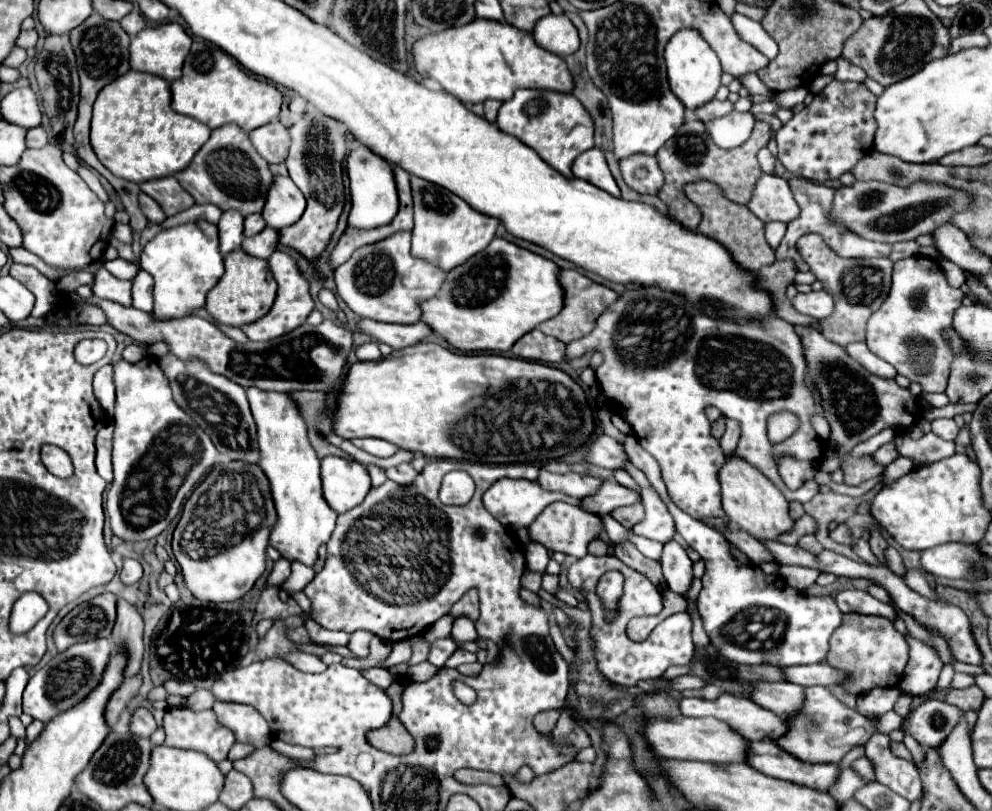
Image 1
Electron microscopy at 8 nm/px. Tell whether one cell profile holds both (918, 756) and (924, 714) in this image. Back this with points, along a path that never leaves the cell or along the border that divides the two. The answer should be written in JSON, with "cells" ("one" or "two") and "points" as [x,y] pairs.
{"cells":"two","points":[[905,734],[910,734],[910,736],[912,736],[912,738],[914,738],[916,742],[919,742],[923,747],[926,748]]}

